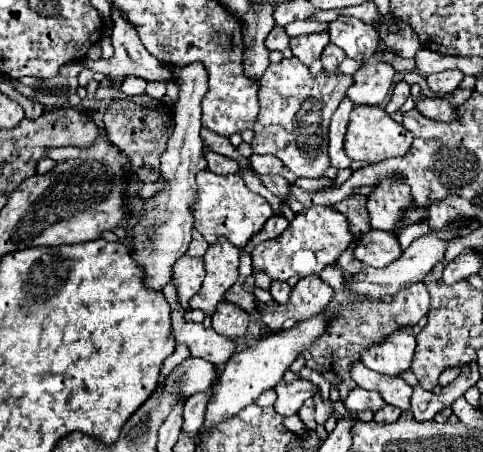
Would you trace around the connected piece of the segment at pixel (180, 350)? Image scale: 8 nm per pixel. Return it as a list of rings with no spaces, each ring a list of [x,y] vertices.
[[[179,344],[177,346],[177,350],[165,360],[165,364],[163,364],[163,370],[161,370],[161,374],[169,374],[181,360],[185,360],[189,356],[189,348],[185,346],[185,344]]]

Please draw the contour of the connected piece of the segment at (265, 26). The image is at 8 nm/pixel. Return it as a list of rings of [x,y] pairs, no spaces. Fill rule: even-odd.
[[[253,6],[243,16],[243,72],[251,80],[259,80],[269,66],[269,50],[265,46],[265,38],[273,30],[273,26],[275,22],[271,6]]]

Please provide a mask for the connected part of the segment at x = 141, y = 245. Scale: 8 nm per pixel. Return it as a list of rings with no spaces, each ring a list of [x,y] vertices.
[[[201,62],[187,66],[175,66],[179,98],[173,104],[173,134],[167,142],[167,150],[161,154],[161,176],[169,182],[161,194],[149,198],[141,210],[141,218],[133,226],[133,258],[145,268],[145,284],[151,290],[163,290],[171,280],[171,266],[187,252],[193,228],[193,204],[197,202],[197,172],[207,168],[201,142],[201,100],[209,88],[207,70]]]

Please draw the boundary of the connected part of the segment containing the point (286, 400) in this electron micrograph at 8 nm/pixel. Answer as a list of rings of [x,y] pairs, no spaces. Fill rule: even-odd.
[[[297,378],[291,384],[281,382],[279,386],[275,386],[275,394],[277,394],[275,412],[281,416],[297,414],[299,408],[303,406],[303,402],[307,398],[311,398],[315,394],[315,390],[317,390],[317,386],[309,380],[303,380],[303,378]]]

